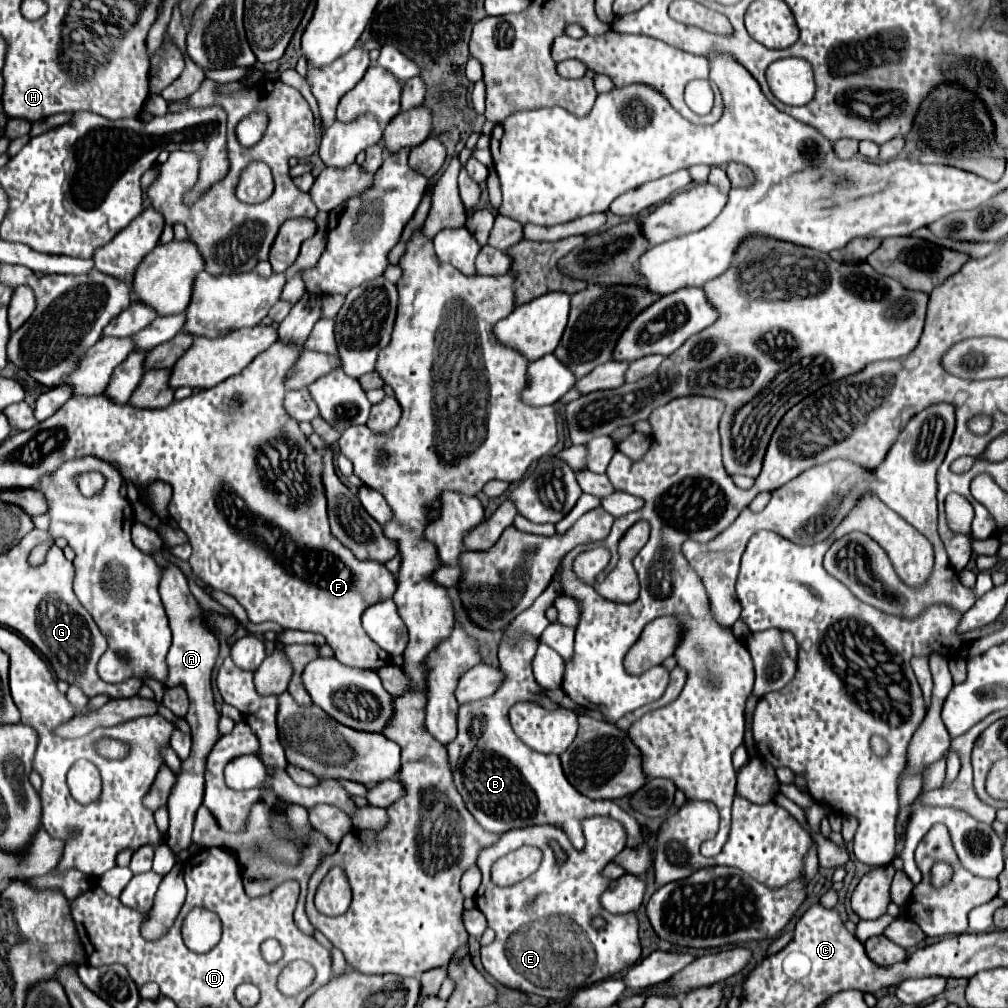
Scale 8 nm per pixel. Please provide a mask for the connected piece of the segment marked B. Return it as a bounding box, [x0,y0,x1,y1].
[446,632,642,850]

